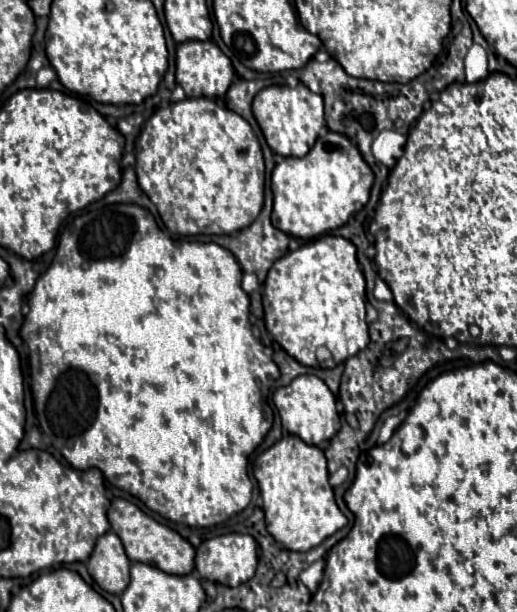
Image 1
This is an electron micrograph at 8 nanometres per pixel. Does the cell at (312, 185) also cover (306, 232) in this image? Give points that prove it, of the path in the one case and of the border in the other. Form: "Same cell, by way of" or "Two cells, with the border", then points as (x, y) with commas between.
Same cell, by way of (313, 232)

